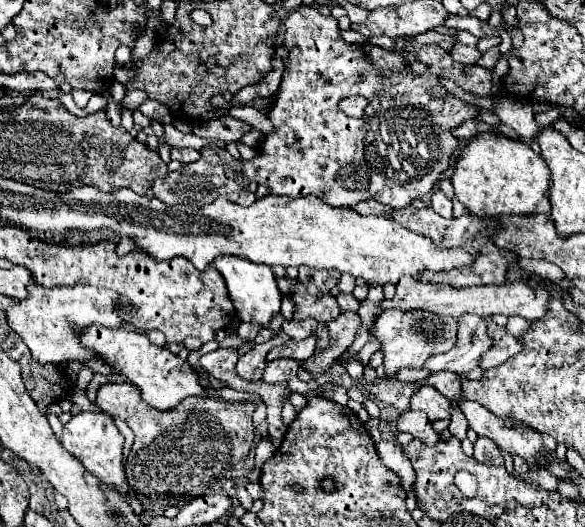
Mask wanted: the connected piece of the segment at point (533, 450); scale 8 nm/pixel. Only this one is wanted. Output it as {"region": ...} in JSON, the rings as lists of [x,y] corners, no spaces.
{"region":[[[462,399],[462,403],[458,403],[458,407],[470,421],[470,427],[480,437],[492,439],[498,447],[502,447],[510,455],[520,455],[522,459],[528,461],[528,465],[532,469],[542,469],[542,465],[538,465],[538,461],[536,461],[538,451],[546,449],[548,453],[554,453],[554,449],[556,449],[554,438],[550,435],[542,435],[538,431],[528,431],[522,423],[518,423],[514,419],[500,419],[476,401]]]}

